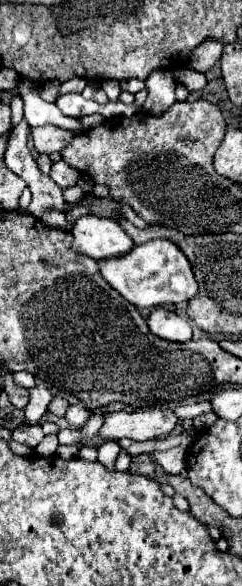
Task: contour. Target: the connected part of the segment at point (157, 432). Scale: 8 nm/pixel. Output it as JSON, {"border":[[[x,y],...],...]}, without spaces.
{"border":[[[171,408],[163,410],[145,410],[145,412],[111,412],[105,418],[99,436],[103,440],[121,440],[129,438],[135,442],[151,440],[159,436],[169,436],[177,428],[177,416]]]}

